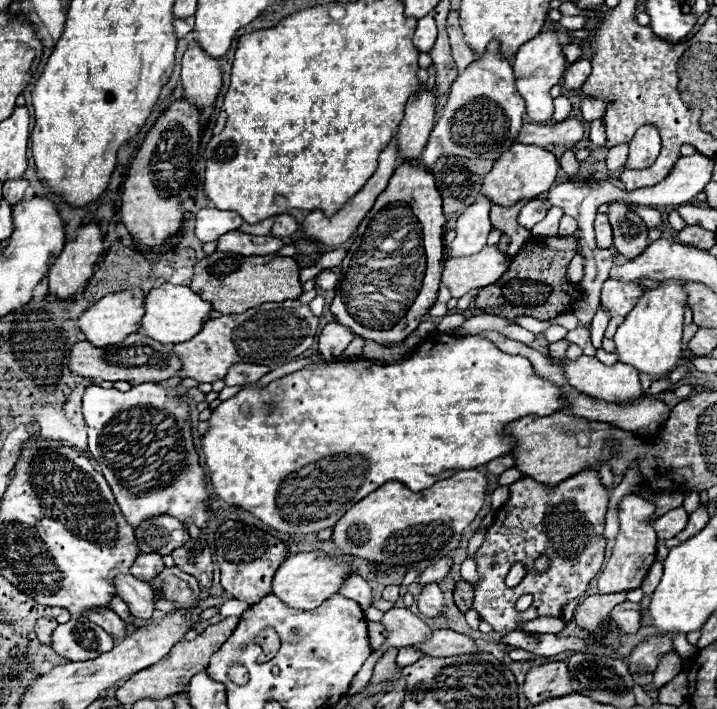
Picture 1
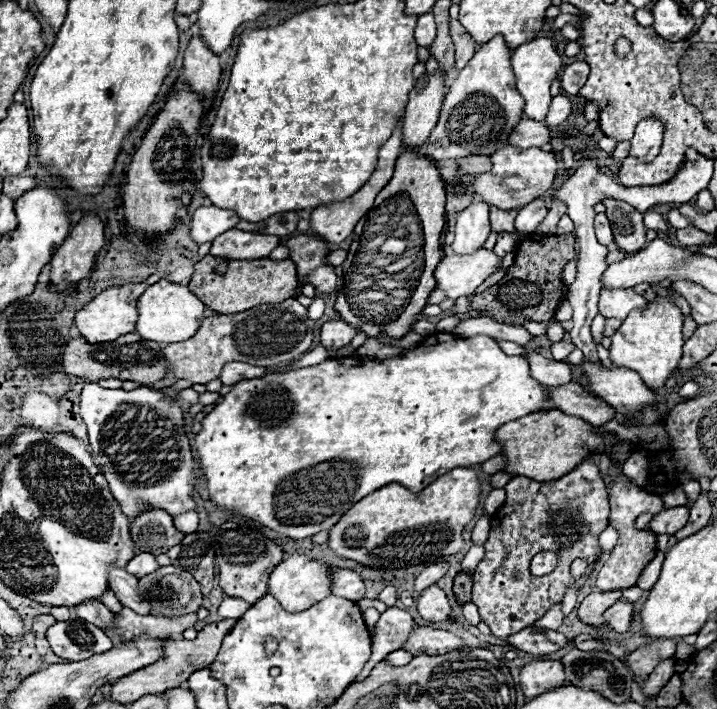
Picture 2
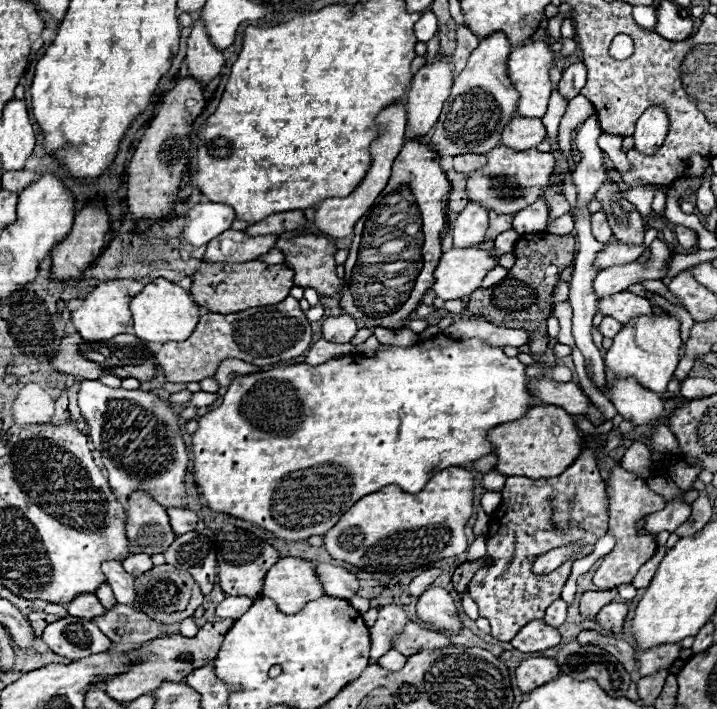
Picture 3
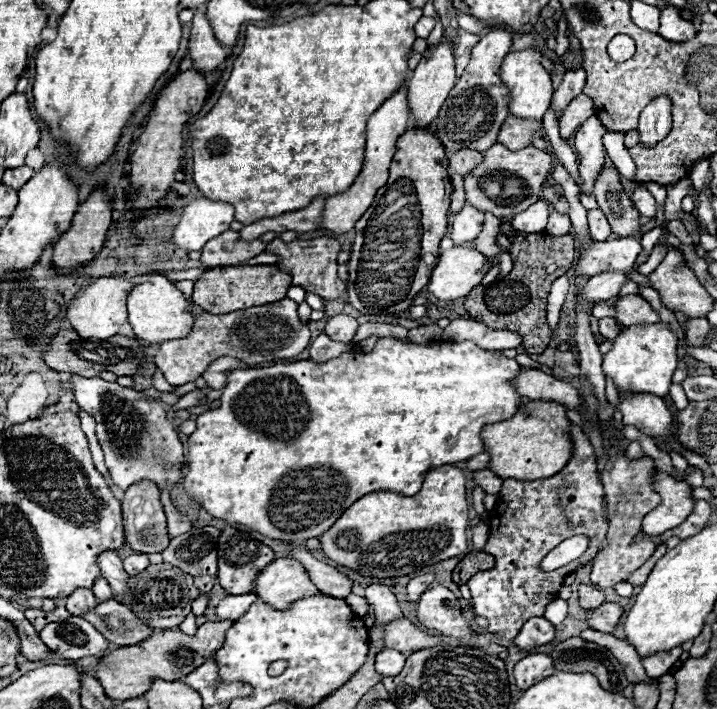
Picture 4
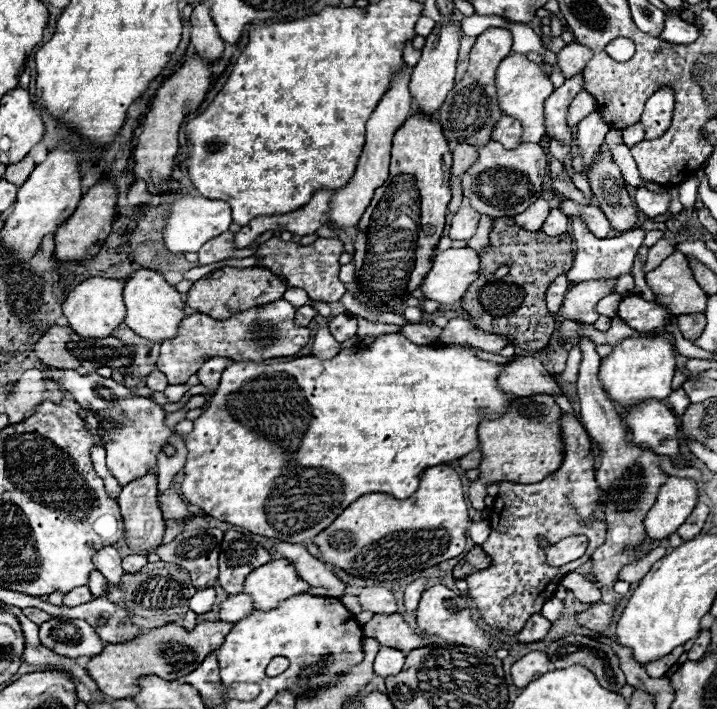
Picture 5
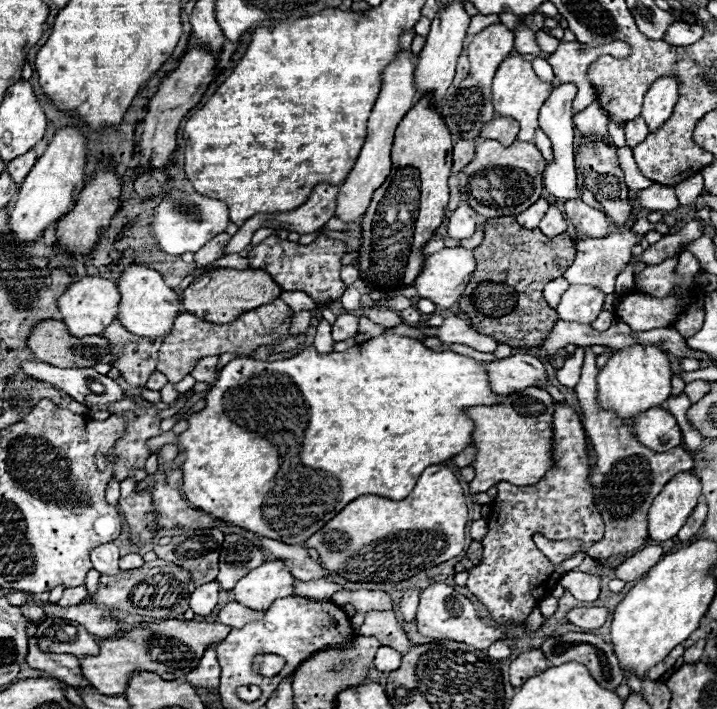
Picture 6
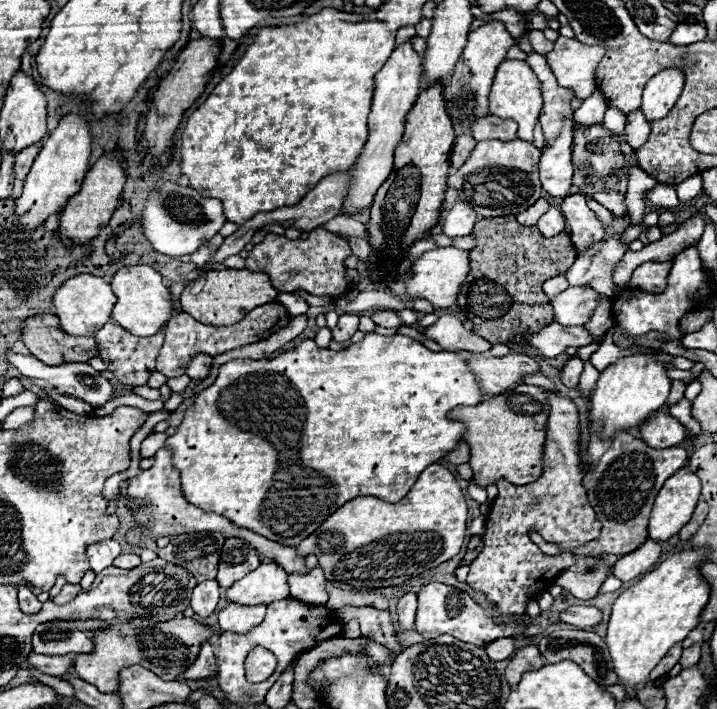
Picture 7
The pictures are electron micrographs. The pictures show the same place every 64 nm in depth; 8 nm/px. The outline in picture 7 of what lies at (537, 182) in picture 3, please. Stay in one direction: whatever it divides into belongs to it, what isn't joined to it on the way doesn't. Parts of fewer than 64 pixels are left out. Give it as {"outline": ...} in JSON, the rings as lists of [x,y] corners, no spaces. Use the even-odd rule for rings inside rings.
{"outline":[[[518,138],[510,142],[478,142],[468,162],[448,178],[448,184],[456,186],[460,200],[468,202],[468,206],[472,206],[476,214],[484,218],[520,214],[542,196],[542,186],[538,180],[540,156],[542,152],[534,144]]]}

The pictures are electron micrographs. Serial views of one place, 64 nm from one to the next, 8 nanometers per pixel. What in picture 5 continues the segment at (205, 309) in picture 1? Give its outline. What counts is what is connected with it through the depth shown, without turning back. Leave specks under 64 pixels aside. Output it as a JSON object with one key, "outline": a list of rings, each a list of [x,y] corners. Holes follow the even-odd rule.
{"outline":[[[138,270],[126,280],[124,288],[124,302],[126,302],[126,326],[134,330],[138,336],[152,340],[152,342],[164,342],[168,338],[178,336],[180,322],[186,318],[186,304],[182,300],[182,294],[170,286],[162,274],[154,270]]]}

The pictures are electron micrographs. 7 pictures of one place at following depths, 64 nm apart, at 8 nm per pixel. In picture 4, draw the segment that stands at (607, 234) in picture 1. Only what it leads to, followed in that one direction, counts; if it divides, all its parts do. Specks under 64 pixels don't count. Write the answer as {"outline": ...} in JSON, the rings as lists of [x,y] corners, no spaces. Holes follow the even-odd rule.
{"outline":[[[600,208],[588,212],[588,224],[590,224],[592,238],[602,240],[602,242],[608,240],[608,236],[610,236],[610,224],[608,224],[608,220],[606,220],[606,216],[604,216],[604,212]]]}

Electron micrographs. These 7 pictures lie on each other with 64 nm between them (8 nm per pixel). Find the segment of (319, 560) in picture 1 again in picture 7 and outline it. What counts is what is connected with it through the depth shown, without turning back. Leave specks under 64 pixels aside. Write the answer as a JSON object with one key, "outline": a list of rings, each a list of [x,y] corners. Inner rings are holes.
{"outline":[[[276,562],[260,564],[254,572],[234,582],[232,588],[228,588],[226,596],[230,602],[244,606],[270,604],[280,598],[288,598],[290,596],[288,572],[284,572],[282,566],[278,566]]]}

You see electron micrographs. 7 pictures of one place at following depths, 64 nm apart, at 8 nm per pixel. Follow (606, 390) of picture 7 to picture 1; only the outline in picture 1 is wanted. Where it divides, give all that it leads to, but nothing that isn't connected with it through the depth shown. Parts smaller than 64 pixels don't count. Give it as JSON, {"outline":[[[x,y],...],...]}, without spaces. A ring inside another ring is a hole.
{"outline":[[[664,280],[658,288],[646,290],[634,310],[626,316],[622,326],[614,334],[618,360],[634,366],[638,372],[646,372],[654,378],[668,376],[680,358],[682,340],[682,320],[688,294],[684,290],[684,280]]]}

